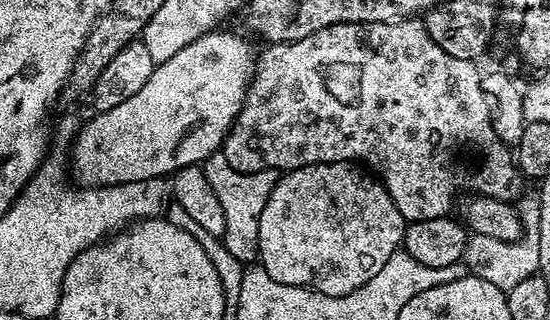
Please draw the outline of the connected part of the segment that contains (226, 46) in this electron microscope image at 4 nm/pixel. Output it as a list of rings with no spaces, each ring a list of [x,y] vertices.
[[[216,30],[207,32],[201,38],[197,38],[193,42],[189,42],[189,46],[185,46],[181,50],[177,50],[177,54],[173,54],[173,58],[169,58],[165,62],[155,65],[153,74],[149,74],[149,82],[145,82],[145,86],[141,86],[141,90],[137,90],[137,94],[125,98],[125,102],[121,102],[118,106],[113,106],[113,110],[105,110],[104,112],[95,112],[92,120],[88,124],[84,123],[78,134],[75,135],[75,143],[69,148],[69,172],[72,177],[79,179],[78,183],[83,186],[117,186],[125,182],[141,182],[142,180],[157,180],[160,178],[170,177],[172,174],[180,172],[185,166],[193,166],[194,164],[202,165],[208,158],[223,146],[223,139],[229,134],[229,130],[233,126],[233,122],[237,118],[237,114],[241,110],[241,106],[245,102],[245,94],[247,88],[251,84],[251,78],[255,74],[255,62],[257,59],[257,48],[254,48],[246,35],[238,36],[235,32],[223,32],[224,30]]]

